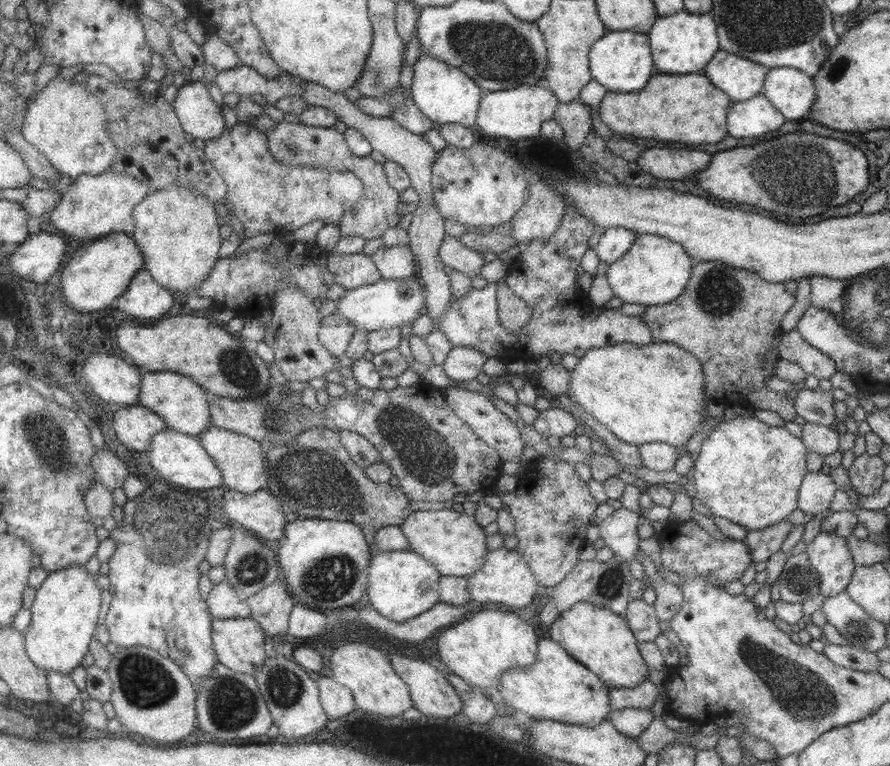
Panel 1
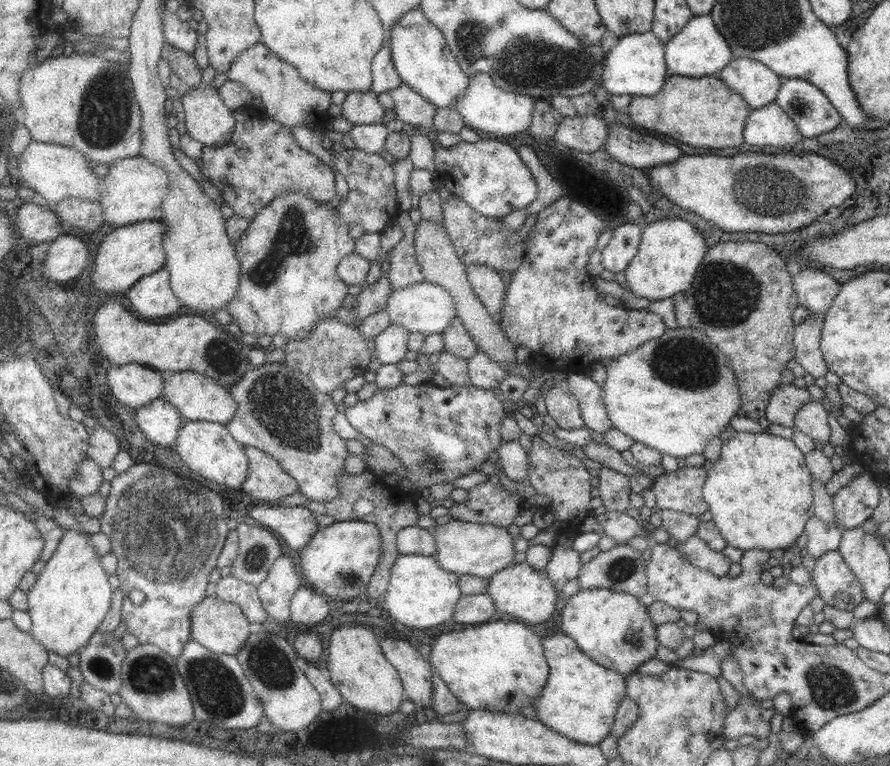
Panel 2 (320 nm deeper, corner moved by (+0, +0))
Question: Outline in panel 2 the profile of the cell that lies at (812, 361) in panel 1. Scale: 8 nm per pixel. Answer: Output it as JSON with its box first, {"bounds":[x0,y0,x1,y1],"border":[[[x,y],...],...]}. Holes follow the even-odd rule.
{"bounds":[792,314,828,379],"border":[[[810,314],[803,322],[794,326],[792,338],[794,359],[803,368],[803,371],[814,379],[823,377],[828,372],[820,351],[822,325],[822,314]]]}

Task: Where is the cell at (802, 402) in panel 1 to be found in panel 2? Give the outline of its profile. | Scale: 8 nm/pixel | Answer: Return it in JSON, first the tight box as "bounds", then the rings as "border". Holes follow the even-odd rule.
{"bounds":[764,384,811,428],"border":[[[793,384],[777,386],[766,401],[764,418],[770,423],[792,428],[795,411],[807,401],[811,400],[805,388],[796,388]]]}

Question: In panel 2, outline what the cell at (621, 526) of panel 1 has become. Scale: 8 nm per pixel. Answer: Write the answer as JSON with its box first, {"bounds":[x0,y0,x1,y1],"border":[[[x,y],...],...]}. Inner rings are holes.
{"bounds":[595,510,645,544],"border":[[[603,510],[595,516],[597,522],[603,527],[603,534],[611,537],[617,544],[624,544],[633,536],[645,536],[645,529],[625,511]]]}

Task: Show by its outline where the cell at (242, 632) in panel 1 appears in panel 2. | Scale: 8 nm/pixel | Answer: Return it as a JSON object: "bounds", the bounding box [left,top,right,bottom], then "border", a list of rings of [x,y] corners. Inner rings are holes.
{"bounds":[191,596,256,655],"border":[[[216,596],[201,600],[191,612],[191,621],[191,640],[201,643],[215,654],[235,655],[248,634],[256,628],[236,604],[222,601]]]}

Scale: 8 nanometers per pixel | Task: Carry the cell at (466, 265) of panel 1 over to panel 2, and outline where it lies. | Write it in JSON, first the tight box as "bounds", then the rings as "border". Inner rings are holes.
{"bounds":[465,265,506,324],"border":[[[469,265],[465,267],[465,274],[475,296],[479,298],[487,314],[498,324],[497,317],[501,315],[506,290],[499,273],[489,267]]]}

